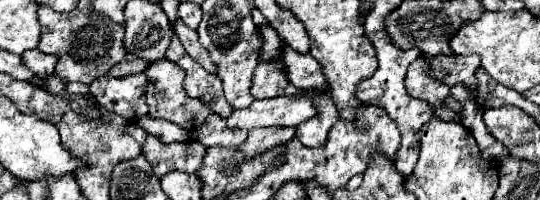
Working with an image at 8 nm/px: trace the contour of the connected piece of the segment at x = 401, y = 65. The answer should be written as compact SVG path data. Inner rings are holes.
M376 44L376 50L378 50L380 66L372 78L362 80L362 84L358 84L356 96L358 96L358 100L362 100L362 104L372 104L372 106L384 108L388 112L388 116L396 122L402 140L400 140L400 148L394 156L394 166L404 176L410 176L410 172L414 172L414 164L420 154L420 134L418 132L420 132L422 124L426 124L434 116L434 112L430 112L428 104L422 104L422 100L414 100L412 96L408 96L408 92L404 88L406 70L420 56L420 52L418 50L402 50L402 48L396 48L394 44Z

